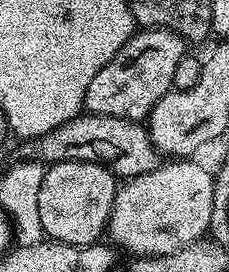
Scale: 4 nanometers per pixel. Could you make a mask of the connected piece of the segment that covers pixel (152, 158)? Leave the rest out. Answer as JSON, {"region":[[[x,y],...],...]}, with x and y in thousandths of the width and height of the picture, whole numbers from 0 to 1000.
{"region":[[[358,415],[258,460],[258,474],[223,474],[223,489],[188,489],[166,511],[131,511],[105,529],[114,574],[140,577],[183,607],[227,607],[275,592],[362,592],[367,599],[445,599],[498,643],[559,665],[694,610],[694,559],[659,518],[646,478],[611,449],[463,423],[393,423]]]}

